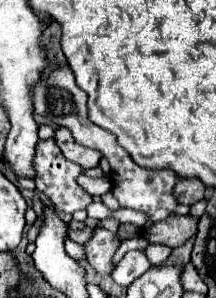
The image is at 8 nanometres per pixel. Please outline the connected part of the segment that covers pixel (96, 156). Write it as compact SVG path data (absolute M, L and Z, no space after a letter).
M58 128L54 140L56 140L56 144L60 146L62 154L64 154L68 160L80 164L82 168L94 168L94 166L98 166L98 162L100 162L100 158L102 158L102 154L100 154L98 150L90 150L90 148L84 148L84 146L80 146L80 144L76 144L74 138L72 138L72 134L70 134L66 128Z

